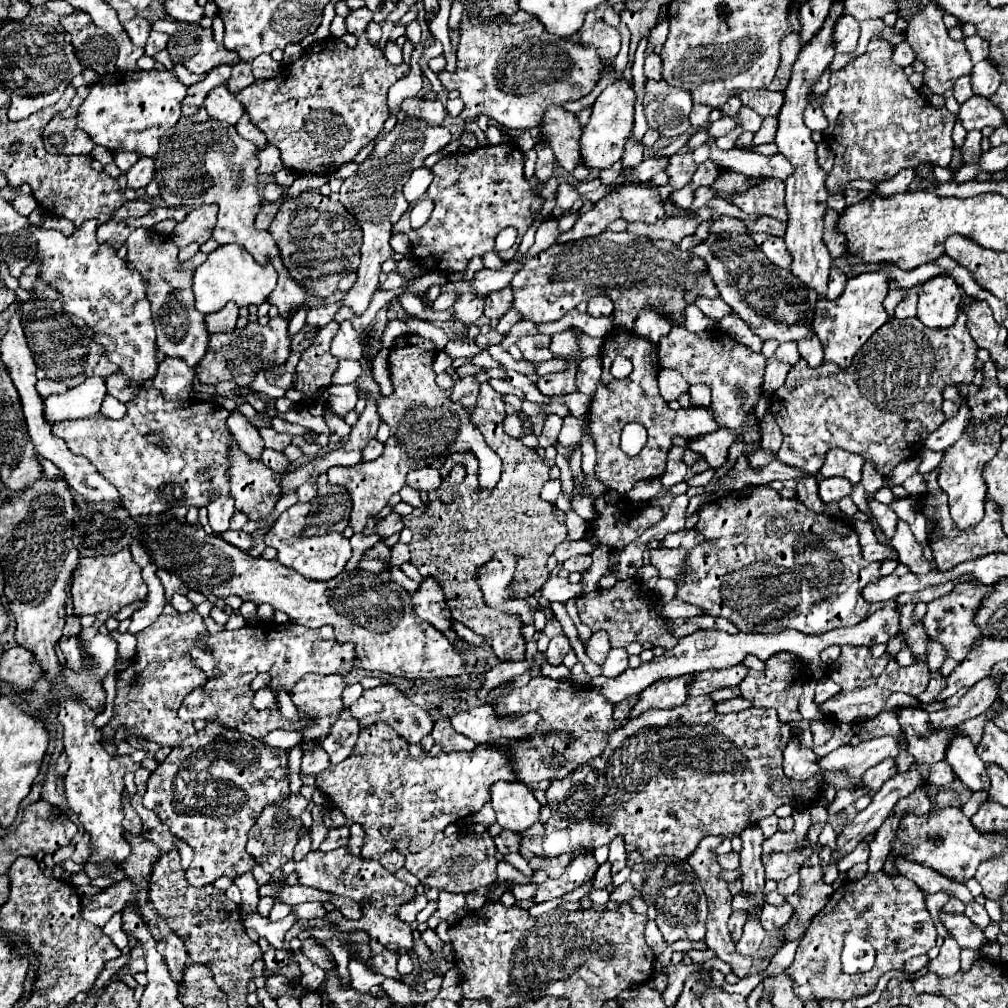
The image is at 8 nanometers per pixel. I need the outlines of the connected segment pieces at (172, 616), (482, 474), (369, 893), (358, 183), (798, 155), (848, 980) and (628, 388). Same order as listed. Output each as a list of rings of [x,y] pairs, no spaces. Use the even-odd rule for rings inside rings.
[[[167,603],[157,621],[135,637],[137,653],[127,669],[117,673],[117,695],[109,725],[115,731],[125,727],[125,737],[145,737],[161,747],[175,747],[195,733],[193,723],[181,721],[177,709],[193,689],[203,687],[205,673],[193,665],[191,649],[201,647],[201,641],[209,637],[209,631],[197,611],[181,615]]]
[[[403,335],[395,339],[395,345],[389,353],[389,371],[393,393],[389,397],[379,397],[377,413],[391,427],[391,437],[385,443],[385,451],[375,461],[365,461],[355,467],[335,467],[327,471],[329,485],[343,485],[349,491],[353,501],[349,525],[355,533],[363,533],[369,519],[375,521],[375,533],[379,537],[395,535],[403,529],[401,517],[383,517],[379,519],[379,511],[389,503],[393,493],[405,485],[405,473],[415,467],[431,465],[453,451],[473,451],[479,457],[479,487],[493,489],[501,475],[501,459],[497,453],[487,447],[483,435],[471,425],[469,413],[465,407],[449,401],[449,391],[443,391],[435,385],[435,345],[429,339],[417,335]]]
[[[339,847],[333,851],[309,851],[301,861],[295,863],[295,873],[299,879],[299,885],[309,885],[309,887],[317,887],[321,891],[329,891],[335,893],[339,897],[349,897],[353,901],[359,903],[361,907],[361,919],[351,921],[345,919],[343,913],[339,909],[333,909],[331,913],[327,913],[325,919],[313,919],[313,921],[297,921],[289,933],[285,935],[285,941],[289,943],[293,937],[297,937],[299,929],[307,929],[307,927],[325,927],[327,921],[331,921],[333,925],[337,925],[341,931],[353,931],[353,929],[363,929],[371,935],[371,939],[375,939],[381,945],[397,945],[399,949],[411,949],[413,945],[413,937],[411,937],[411,925],[407,921],[401,921],[397,911],[401,905],[409,903],[411,899],[415,899],[417,891],[411,885],[401,883],[399,879],[395,879],[393,875],[383,873],[381,877],[377,877],[377,863],[375,861],[359,861],[357,855],[349,853],[347,847]]]
[[[413,117],[405,119],[403,123],[397,123],[395,129],[381,141],[377,141],[375,149],[371,151],[371,157],[363,161],[359,173],[355,177],[349,177],[343,181],[339,195],[341,203],[347,207],[347,211],[359,221],[363,231],[363,245],[361,245],[361,265],[357,269],[357,281],[355,285],[343,295],[339,301],[343,307],[349,307],[355,315],[363,315],[369,307],[369,301],[379,289],[379,273],[381,263],[391,257],[393,249],[389,245],[391,239],[391,227],[395,221],[403,215],[403,211],[409,207],[409,203],[403,197],[403,185],[407,183],[413,169],[423,165],[423,159],[431,153],[437,153],[451,141],[451,133],[447,127],[429,127],[423,125],[423,121],[415,121]]]
[[[833,5],[829,11],[829,17],[823,25],[823,29],[813,37],[807,45],[801,47],[801,53],[793,65],[791,81],[789,87],[785,89],[785,103],[779,113],[779,129],[775,143],[779,147],[779,153],[787,157],[787,161],[793,167],[793,173],[785,179],[785,205],[787,205],[787,231],[783,235],[787,249],[793,255],[791,263],[791,273],[797,275],[805,285],[815,287],[815,291],[825,297],[827,293],[827,279],[829,279],[829,269],[831,269],[831,257],[827,253],[827,247],[821,239],[823,233],[823,217],[827,209],[827,189],[825,189],[825,171],[817,165],[817,155],[815,155],[815,141],[811,139],[811,129],[805,127],[803,123],[803,111],[807,107],[807,95],[811,93],[811,85],[817,81],[817,77],[825,71],[825,67],[833,61],[833,49],[831,49],[831,29],[835,25],[835,17],[841,17],[843,9],[839,5]]]
[[[885,871],[867,873],[859,881],[843,883],[827,901],[823,911],[819,911],[801,937],[793,963],[785,973],[793,979],[793,991],[801,1001],[823,1001],[839,999],[849,1001],[871,993],[879,977],[893,969],[903,969],[905,961],[927,953],[935,947],[937,931],[933,917],[925,907],[923,891],[903,875],[889,875]],[[855,933],[865,937],[877,951],[875,967],[861,975],[847,975],[841,971],[841,945],[843,935]]]
[[[617,327],[603,341],[601,365],[605,371],[603,379],[607,383],[603,385],[605,391],[595,391],[595,395],[593,395],[591,409],[589,409],[589,433],[597,447],[595,471],[605,487],[611,487],[613,491],[619,491],[621,495],[625,495],[637,481],[661,477],[665,473],[667,453],[673,447],[671,445],[673,435],[681,435],[683,439],[691,441],[691,439],[715,433],[719,429],[709,407],[689,407],[683,411],[671,411],[669,405],[663,401],[663,397],[659,395],[659,389],[657,389],[659,361],[657,361],[657,353],[655,353],[655,343],[651,343],[639,335],[633,335],[627,329]],[[617,355],[627,357],[633,363],[633,373],[625,379],[613,379],[609,375],[611,363]],[[629,421],[641,423],[649,433],[649,441],[647,441],[645,449],[635,457],[629,457],[619,447],[621,429]]]

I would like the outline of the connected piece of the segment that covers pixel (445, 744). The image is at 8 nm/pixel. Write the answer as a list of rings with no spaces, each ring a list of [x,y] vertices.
[[[443,717],[443,719],[437,719],[435,721],[435,727],[431,731],[431,737],[435,739],[437,745],[443,747],[445,753],[449,753],[449,751],[473,751],[477,747],[475,741],[471,741],[469,737],[457,733],[453,729],[449,717]]]

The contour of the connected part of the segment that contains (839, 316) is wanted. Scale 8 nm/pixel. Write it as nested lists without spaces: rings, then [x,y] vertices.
[[[863,273],[857,277],[851,277],[845,285],[845,291],[841,297],[829,301],[819,299],[815,317],[813,317],[813,331],[819,337],[823,349],[825,349],[825,361],[835,363],[839,367],[851,365],[855,353],[865,345],[865,341],[887,323],[887,313],[883,309],[883,299],[889,291],[887,275],[885,273]]]

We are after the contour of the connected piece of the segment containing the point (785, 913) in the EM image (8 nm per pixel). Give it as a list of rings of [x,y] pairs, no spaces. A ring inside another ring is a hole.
[[[769,903],[763,905],[763,913],[761,913],[761,925],[765,927],[765,931],[773,931],[779,929],[781,925],[785,925],[791,917],[793,909],[789,903],[785,903],[783,907],[773,907]]]

